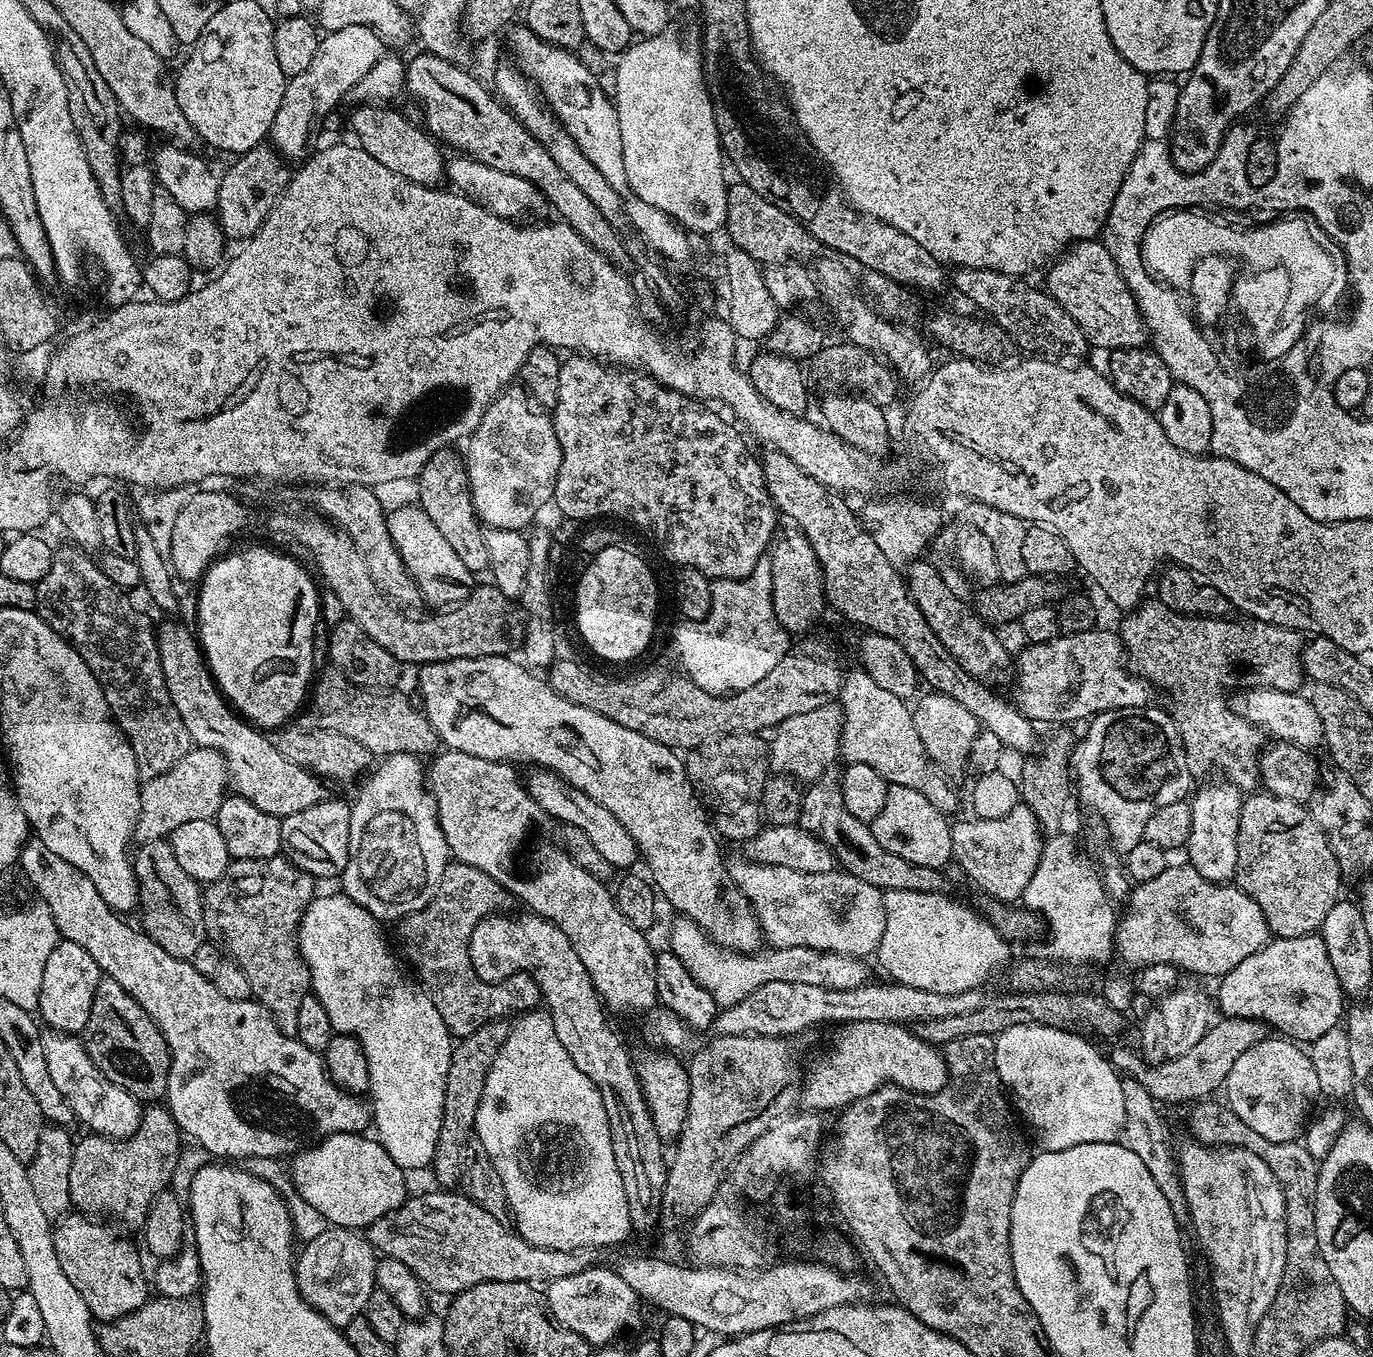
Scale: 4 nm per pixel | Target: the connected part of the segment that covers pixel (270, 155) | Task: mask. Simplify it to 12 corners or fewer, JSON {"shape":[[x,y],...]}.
{"shape":[[271,147],[237,155],[219,177],[218,223],[254,233],[282,160]]}

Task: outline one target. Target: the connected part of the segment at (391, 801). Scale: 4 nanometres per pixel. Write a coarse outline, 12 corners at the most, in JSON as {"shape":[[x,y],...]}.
{"shape":[[389,752],[371,769],[350,830],[378,808],[404,810],[428,866],[445,868],[448,843],[421,757]]}

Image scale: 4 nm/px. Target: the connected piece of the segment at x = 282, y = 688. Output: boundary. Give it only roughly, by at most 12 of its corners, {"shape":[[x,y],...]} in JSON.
{"shape":[[275,547],[209,563],[198,643],[241,717],[305,703],[321,605]]}

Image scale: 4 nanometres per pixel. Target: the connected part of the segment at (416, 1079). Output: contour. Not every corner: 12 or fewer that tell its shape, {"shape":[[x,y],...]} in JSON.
{"shape":[[343,891],[296,929],[333,1033],[370,1066],[374,1132],[405,1170],[442,1130],[454,1036]]}

